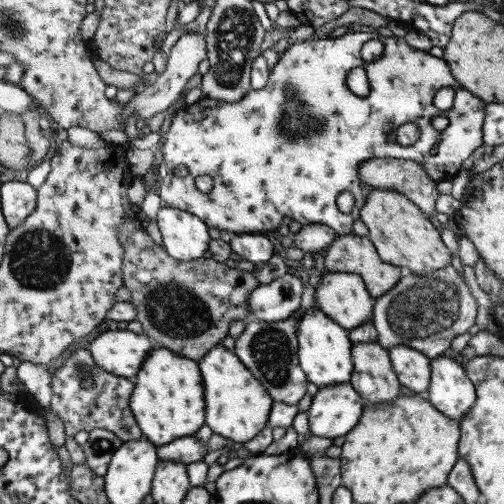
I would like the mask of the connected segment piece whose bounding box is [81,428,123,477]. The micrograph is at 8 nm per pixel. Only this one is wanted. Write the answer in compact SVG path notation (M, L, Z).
M103 428L89 430L88 438L81 445L85 457L85 464L94 472L95 476L102 477L111 460L111 456L122 440L115 434Z

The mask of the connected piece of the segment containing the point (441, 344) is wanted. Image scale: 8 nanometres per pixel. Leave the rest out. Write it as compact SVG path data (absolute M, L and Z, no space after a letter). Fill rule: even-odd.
M451 265L425 276L402 273L395 286L378 296L371 308L376 342L386 351L401 344L410 346L430 359L445 352L455 336L467 332L475 322L475 315L477 302L471 296L464 278Z

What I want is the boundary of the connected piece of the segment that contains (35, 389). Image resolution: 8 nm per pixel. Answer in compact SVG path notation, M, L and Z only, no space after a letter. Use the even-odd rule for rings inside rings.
M21 360L15 370L17 378L25 387L25 393L32 396L38 407L47 408L53 395L47 368L41 364L31 364L27 360Z

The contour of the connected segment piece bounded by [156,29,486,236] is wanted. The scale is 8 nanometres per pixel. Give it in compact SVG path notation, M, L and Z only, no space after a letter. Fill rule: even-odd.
M350 29L337 38L328 36L298 41L289 45L279 56L263 88L249 89L233 103L204 97L195 104L176 110L161 146L167 175L156 182L158 196L165 207L189 212L206 227L226 230L231 236L243 232L275 236L283 216L289 216L301 225L321 223L338 235L349 234L353 220L359 220L359 210L365 204L365 194L361 188L363 183L356 174L361 162L372 158L413 160L424 168L432 182L451 179L461 170L461 162L483 145L485 106L480 98L453 79L445 60L414 49L404 41L404 37L383 37L377 31ZM373 39L381 42L383 50L373 62L365 63L361 59L361 46ZM353 68L365 70L368 82L366 97L355 96L345 84L345 76ZM447 86L453 88L453 106L442 112L433 106L432 101L435 92ZM436 116L447 119L443 130L435 131L433 128L431 121ZM409 122L415 124L420 133L419 140L412 146L396 144L394 136L391 140L385 140L387 131L395 131L395 128ZM201 175L213 179L213 187L207 193L199 192L194 186L194 178ZM343 191L351 192L355 198L349 214L339 212L335 204L337 195Z

